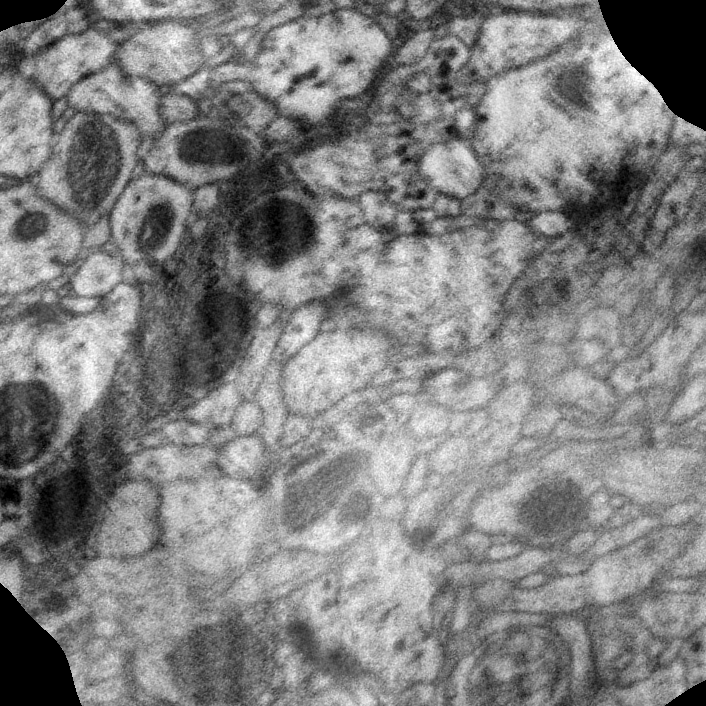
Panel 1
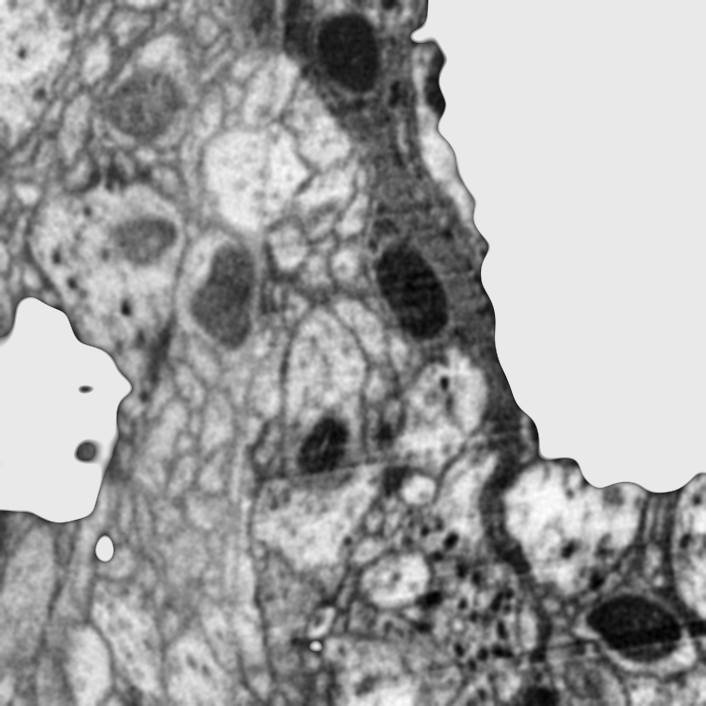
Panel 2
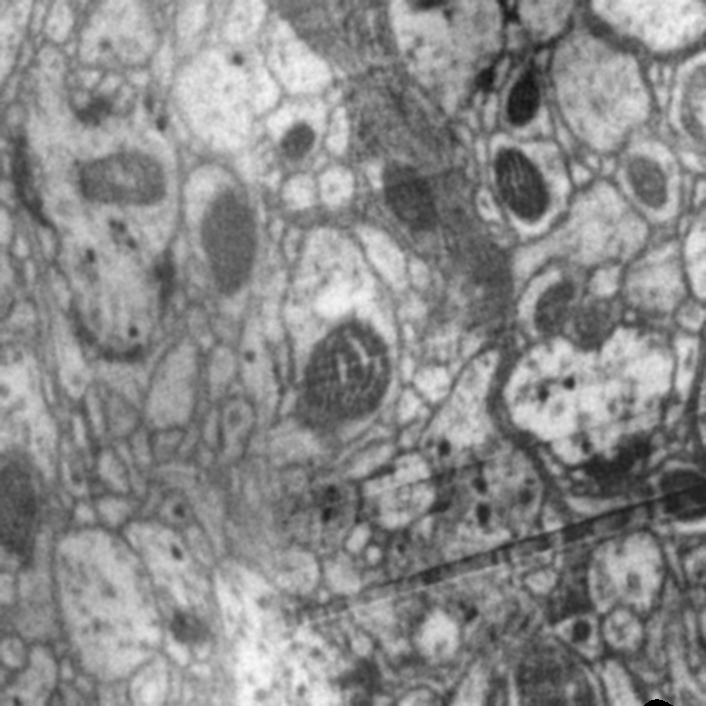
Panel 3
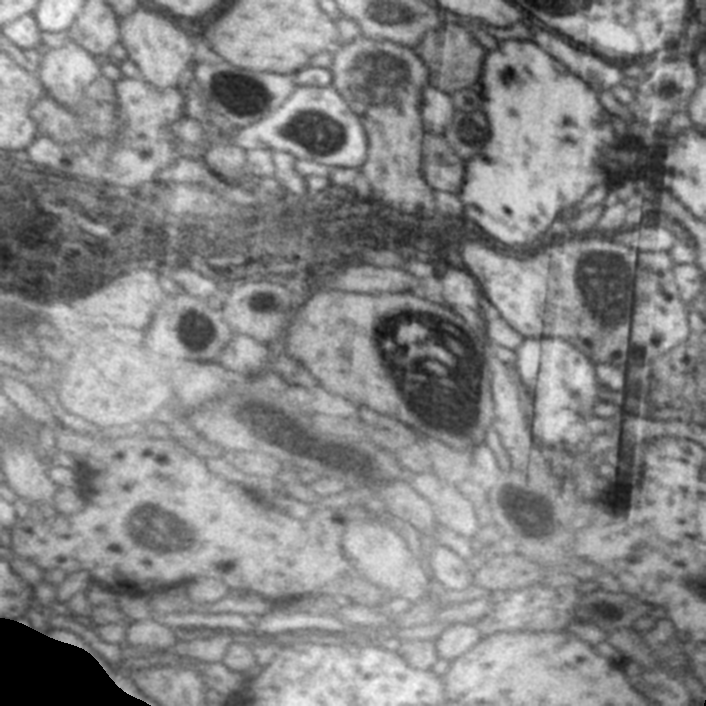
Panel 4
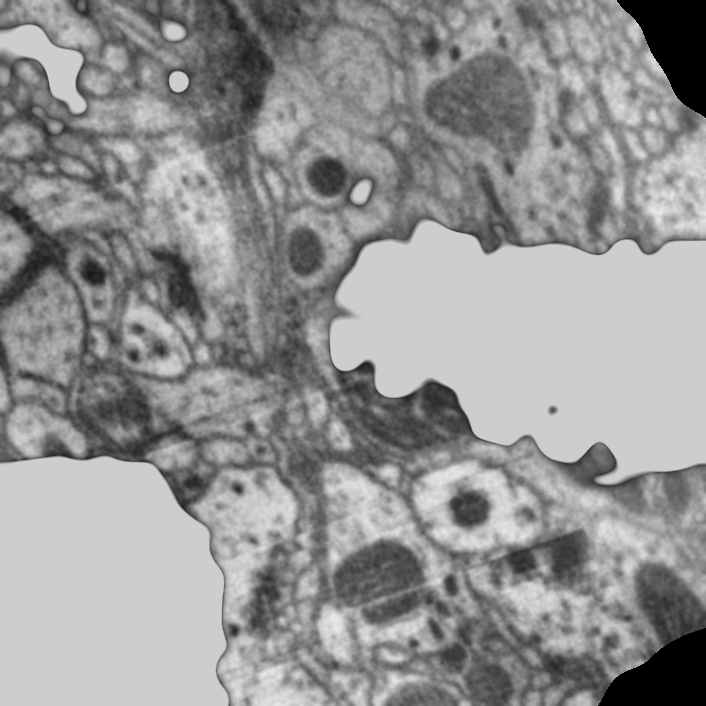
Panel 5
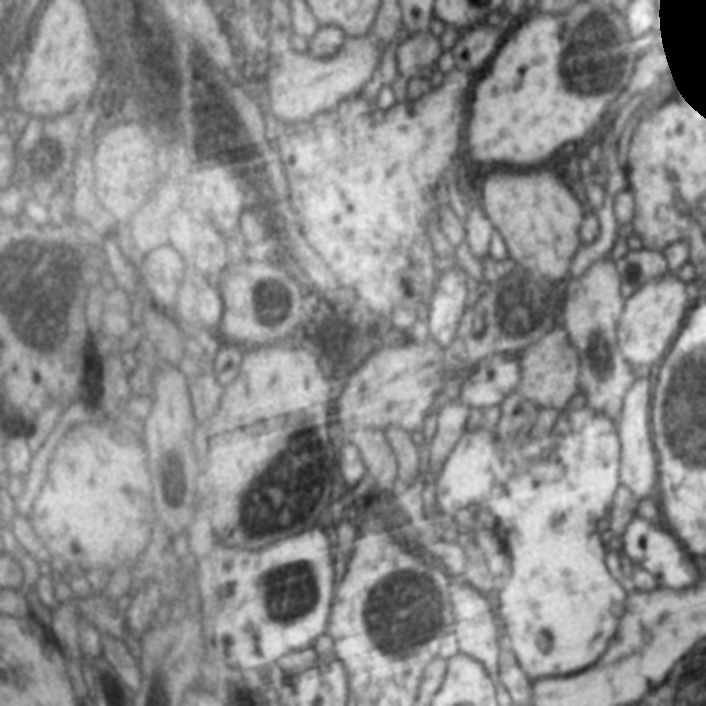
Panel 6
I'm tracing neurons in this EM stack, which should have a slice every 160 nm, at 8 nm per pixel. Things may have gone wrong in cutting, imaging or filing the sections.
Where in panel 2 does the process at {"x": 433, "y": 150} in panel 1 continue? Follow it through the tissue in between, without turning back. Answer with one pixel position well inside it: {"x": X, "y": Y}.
{"x": 401, "y": 579}

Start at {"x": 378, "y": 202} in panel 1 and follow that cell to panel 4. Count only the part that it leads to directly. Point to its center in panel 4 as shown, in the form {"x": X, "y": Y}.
{"x": 461, "y": 287}

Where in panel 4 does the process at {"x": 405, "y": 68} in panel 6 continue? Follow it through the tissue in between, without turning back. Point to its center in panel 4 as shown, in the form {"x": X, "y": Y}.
{"x": 97, "y": 26}

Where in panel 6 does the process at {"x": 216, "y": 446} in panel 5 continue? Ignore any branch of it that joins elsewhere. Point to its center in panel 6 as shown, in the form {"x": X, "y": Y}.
{"x": 451, "y": 425}

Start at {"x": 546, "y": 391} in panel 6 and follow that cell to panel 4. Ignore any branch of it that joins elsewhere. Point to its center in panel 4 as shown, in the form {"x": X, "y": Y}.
{"x": 456, "y": 59}

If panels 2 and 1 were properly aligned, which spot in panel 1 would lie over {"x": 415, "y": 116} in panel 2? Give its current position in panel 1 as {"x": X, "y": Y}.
{"x": 82, "y": 437}

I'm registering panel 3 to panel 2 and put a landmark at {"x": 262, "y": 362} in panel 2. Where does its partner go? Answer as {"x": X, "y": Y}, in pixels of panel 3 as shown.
{"x": 272, "y": 276}

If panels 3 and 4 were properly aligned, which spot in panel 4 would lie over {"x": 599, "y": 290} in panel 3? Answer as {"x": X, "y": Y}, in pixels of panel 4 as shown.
{"x": 439, "y": 96}

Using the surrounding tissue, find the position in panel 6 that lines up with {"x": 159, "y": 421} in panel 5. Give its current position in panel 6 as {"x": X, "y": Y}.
{"x": 496, "y": 342}

